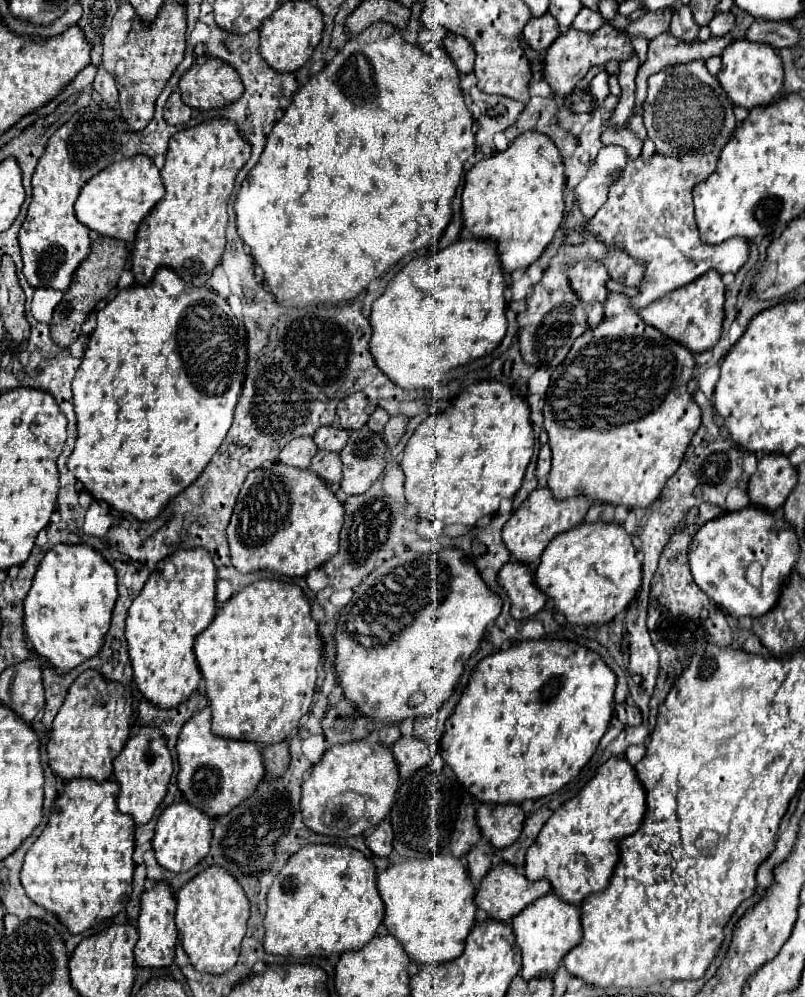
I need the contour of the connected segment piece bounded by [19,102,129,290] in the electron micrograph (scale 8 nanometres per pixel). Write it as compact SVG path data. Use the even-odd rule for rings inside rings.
M99 104L99 106L89 106L89 108L81 108L77 110L69 122L65 122L47 142L47 148L43 152L43 156L39 158L39 164L35 168L33 174L33 198L31 198L31 206L27 210L27 218L21 226L19 232L19 244L21 244L21 256L23 256L23 274L27 278L27 282L37 288L37 286L45 286L45 288L55 288L55 290L67 290L71 284L71 276L75 272L75 268L87 258L89 254L89 228L77 220L75 216L75 202L77 196L83 188L83 184L95 176L97 172L101 172L103 168L107 168L111 162L115 162L119 158L121 152L121 136L123 132L129 130L125 118L111 108L109 104Z

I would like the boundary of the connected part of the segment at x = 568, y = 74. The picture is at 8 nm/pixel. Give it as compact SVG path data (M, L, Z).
M605 22L599 30L595 32L581 32L575 28L569 28L565 32L559 34L559 38L547 48L545 56L543 56L543 64L545 64L545 80L549 82L549 86L553 88L553 92L557 92L559 96L569 96L571 90L577 86L577 82L587 74L587 70L591 66L601 66L609 60L623 60L627 58L627 54L631 54L633 46L629 42L629 36L625 30L617 30L615 26L611 26L609 22Z

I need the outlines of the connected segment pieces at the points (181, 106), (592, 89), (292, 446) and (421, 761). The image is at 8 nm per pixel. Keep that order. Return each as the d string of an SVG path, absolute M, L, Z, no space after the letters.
M173 92L165 104L165 120L169 124L183 124L191 118L191 108L181 100L179 92Z
M601 70L590 83L589 92L596 97L597 104L602 104L603 100L610 94L608 77L608 73Z
M299 436L293 438L279 454L279 462L295 466L295 468L309 468L311 458L315 456L317 448L311 436Z
M403 736L391 748L395 760L399 762L401 778L411 776L415 770L425 766L431 760L431 748L417 736Z

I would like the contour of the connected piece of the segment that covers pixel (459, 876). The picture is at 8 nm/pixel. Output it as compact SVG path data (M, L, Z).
M451 856L409 858L389 866L377 878L377 890L385 902L385 926L419 964L443 964L463 952L465 938L475 926L475 884L465 864Z

